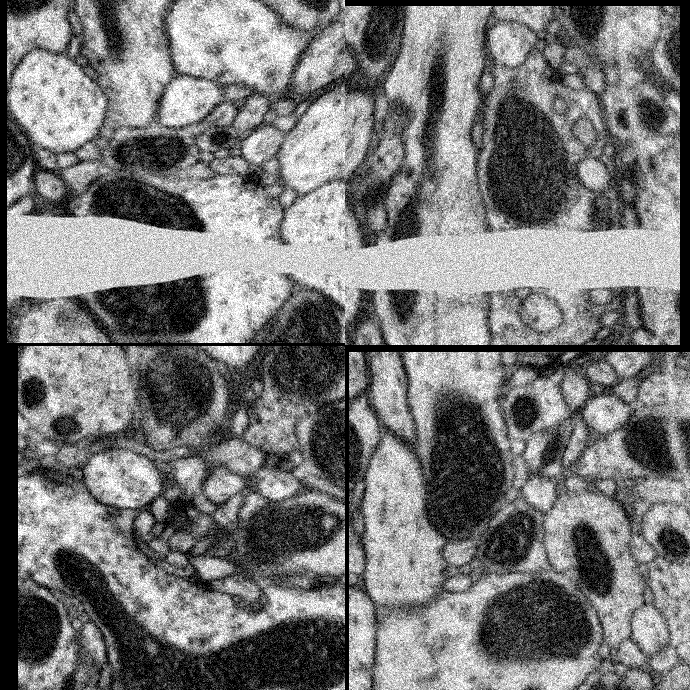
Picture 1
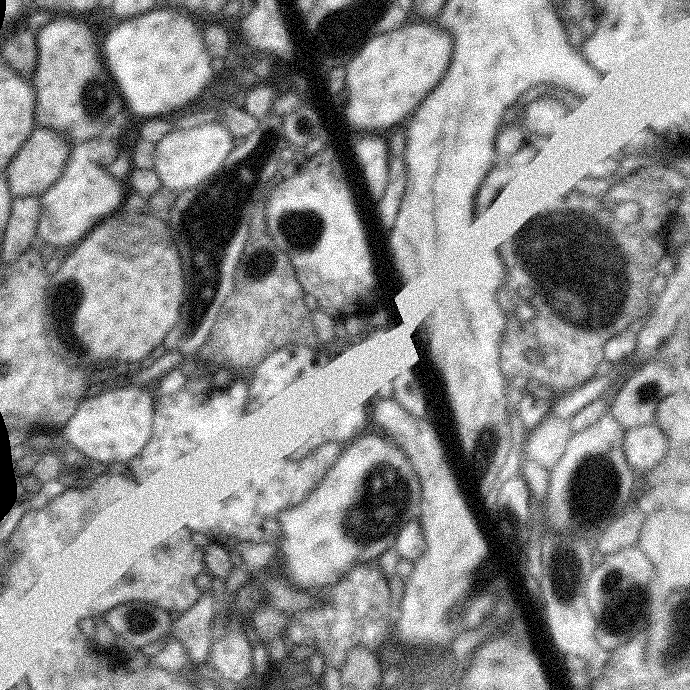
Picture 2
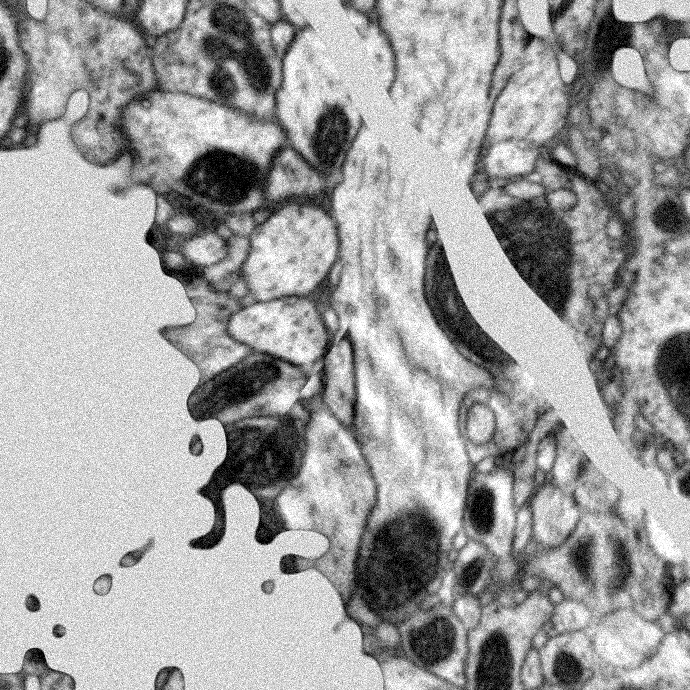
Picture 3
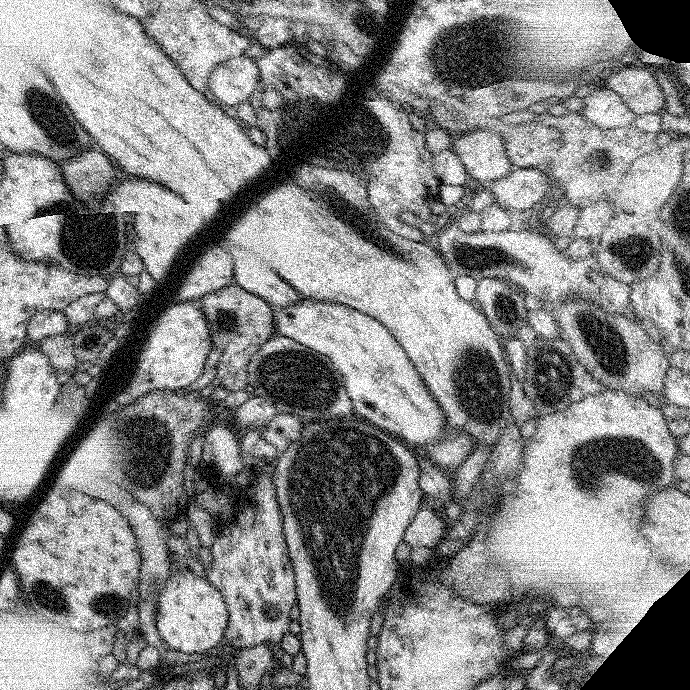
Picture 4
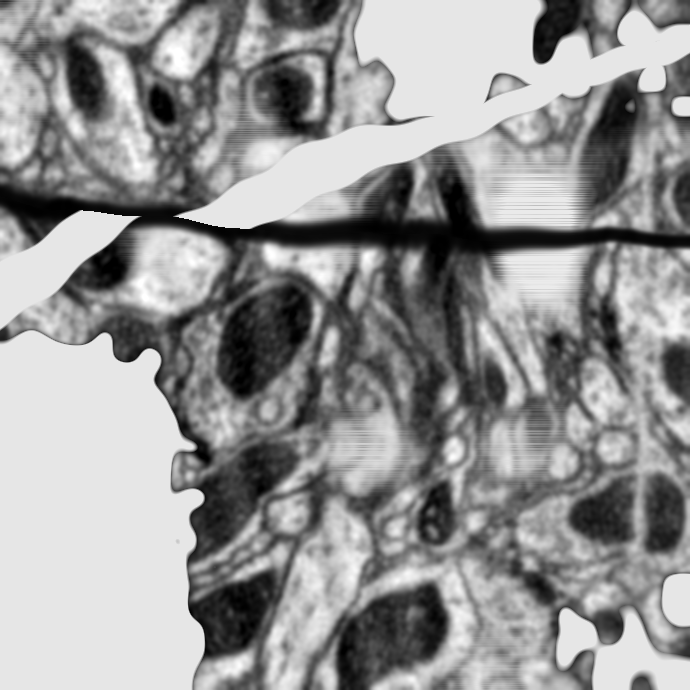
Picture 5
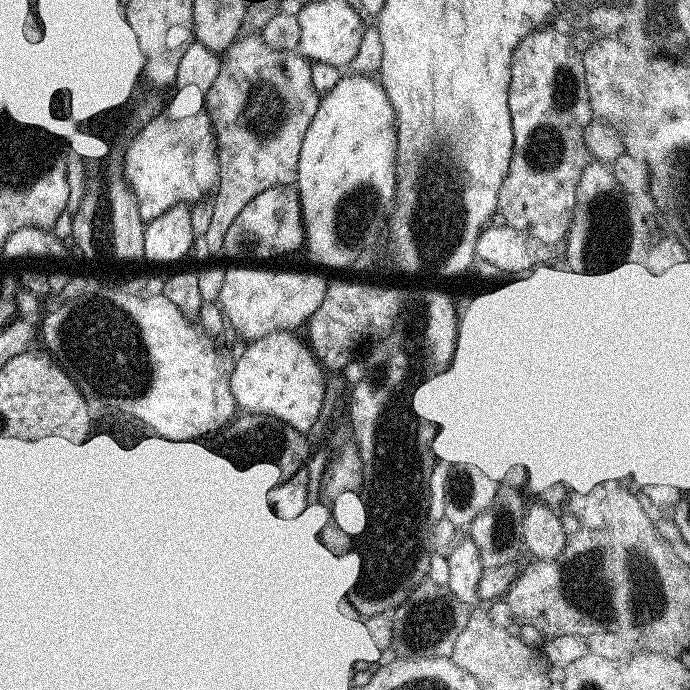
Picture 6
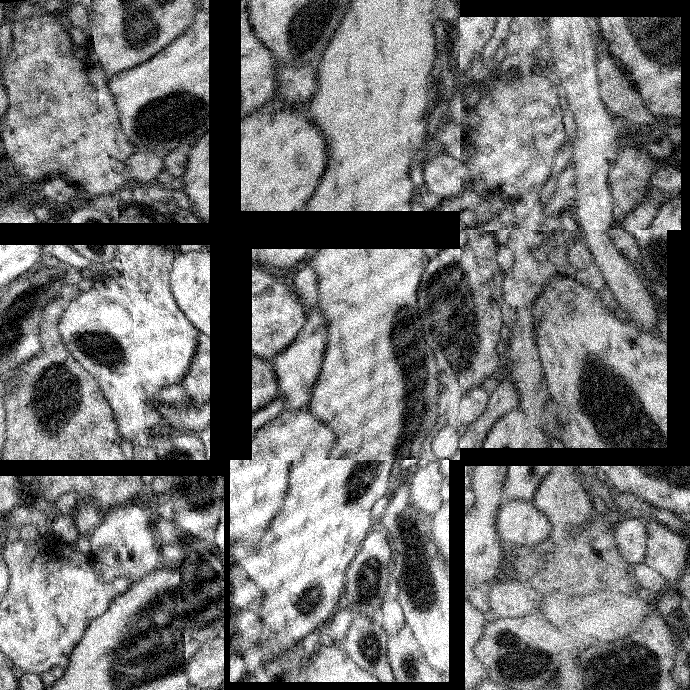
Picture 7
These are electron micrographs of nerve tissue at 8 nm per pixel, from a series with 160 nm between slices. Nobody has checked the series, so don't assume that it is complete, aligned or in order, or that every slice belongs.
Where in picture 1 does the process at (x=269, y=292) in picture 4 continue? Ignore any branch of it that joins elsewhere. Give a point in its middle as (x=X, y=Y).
(x=389, y=395)

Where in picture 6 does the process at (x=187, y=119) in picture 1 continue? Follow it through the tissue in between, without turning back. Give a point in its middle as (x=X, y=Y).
(x=167, y=241)

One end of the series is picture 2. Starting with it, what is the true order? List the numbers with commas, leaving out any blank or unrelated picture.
2, 7, 4, 3, 1, 6, 5

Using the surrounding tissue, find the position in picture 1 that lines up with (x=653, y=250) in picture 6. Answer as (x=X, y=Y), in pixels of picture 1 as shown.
(x=628, y=18)

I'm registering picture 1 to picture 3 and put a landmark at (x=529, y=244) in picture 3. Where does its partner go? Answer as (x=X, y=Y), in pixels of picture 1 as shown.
(x=541, y=151)

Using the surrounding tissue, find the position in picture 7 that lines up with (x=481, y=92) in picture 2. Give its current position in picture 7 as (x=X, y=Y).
(x=385, y=168)

